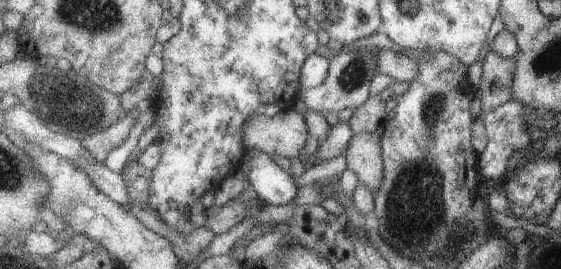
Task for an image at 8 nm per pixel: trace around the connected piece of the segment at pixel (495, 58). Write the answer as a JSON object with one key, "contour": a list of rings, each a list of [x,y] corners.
{"contour":[[[493,49],[486,53],[483,72],[479,84],[482,109],[485,112],[496,109],[499,105],[513,99],[511,90],[516,60],[498,55]]]}

